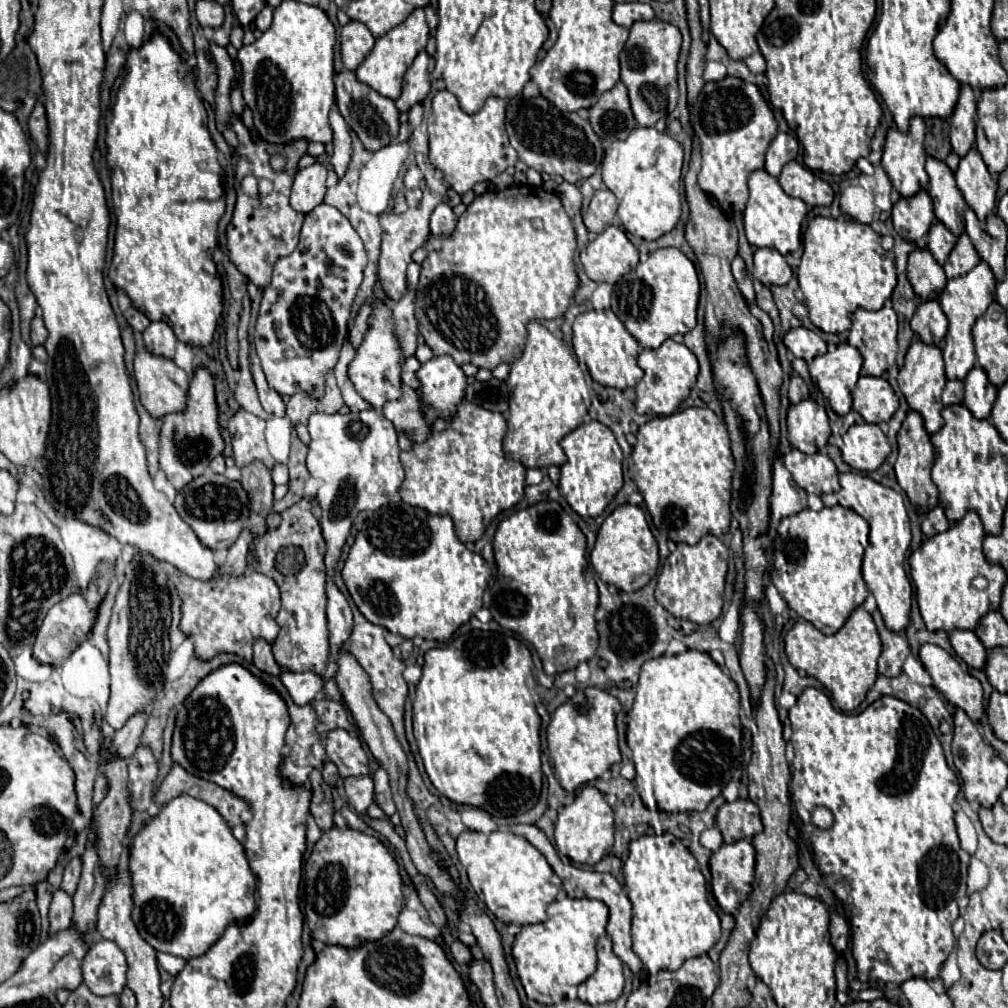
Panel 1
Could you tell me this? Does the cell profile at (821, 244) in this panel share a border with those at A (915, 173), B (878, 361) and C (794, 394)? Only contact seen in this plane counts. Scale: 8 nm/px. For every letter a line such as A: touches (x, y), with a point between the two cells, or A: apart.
A: apart
B: touches (867, 310)
C: apart

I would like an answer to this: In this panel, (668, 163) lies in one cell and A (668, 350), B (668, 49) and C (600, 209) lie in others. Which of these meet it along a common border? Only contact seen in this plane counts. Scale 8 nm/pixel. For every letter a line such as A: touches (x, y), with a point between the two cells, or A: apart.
A: apart
B: touches (645, 126)
C: touches (616, 199)

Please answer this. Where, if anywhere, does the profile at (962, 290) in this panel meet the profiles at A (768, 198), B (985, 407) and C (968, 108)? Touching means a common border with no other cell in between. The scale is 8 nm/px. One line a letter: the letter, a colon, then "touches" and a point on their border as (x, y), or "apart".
A: apart
B: touches (968, 372)
C: apart

